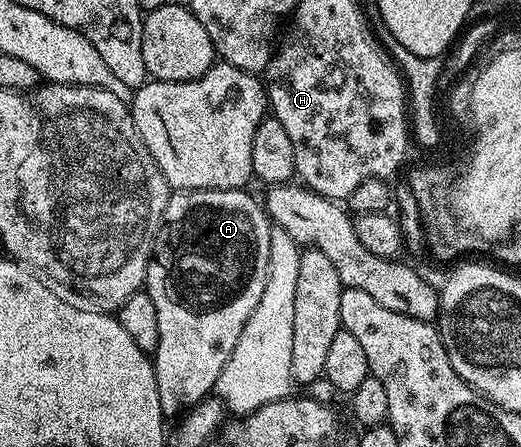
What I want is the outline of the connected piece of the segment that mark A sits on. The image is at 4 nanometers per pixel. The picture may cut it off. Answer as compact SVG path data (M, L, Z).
M241 188L203 192L174 190L168 198L144 285L156 305L160 325L160 342L152 354L152 363L163 417L181 417L214 392L220 370L224 370L232 350L236 350L240 330L252 318L252 310L256 310L266 289L272 221L265 207L248 193Z

